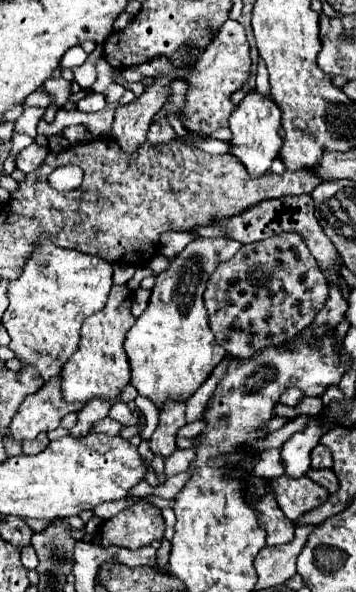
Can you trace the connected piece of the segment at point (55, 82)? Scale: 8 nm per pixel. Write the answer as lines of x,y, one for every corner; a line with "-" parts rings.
48,78
42,88
48,92
48,94
54,94
56,100
58,100
58,106
64,106
68,96
70,96
70,82
64,80
64,78

